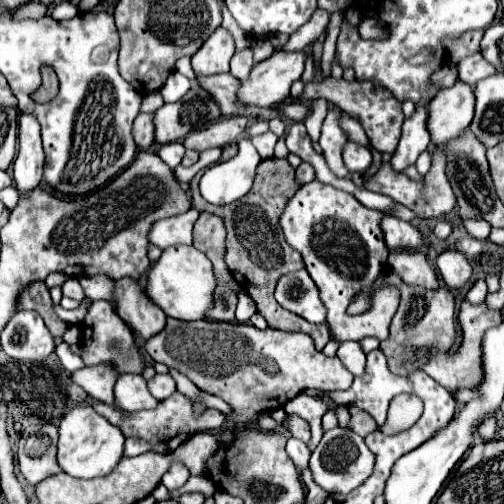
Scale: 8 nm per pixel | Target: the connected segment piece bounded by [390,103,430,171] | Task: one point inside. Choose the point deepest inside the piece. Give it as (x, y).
(415, 136)

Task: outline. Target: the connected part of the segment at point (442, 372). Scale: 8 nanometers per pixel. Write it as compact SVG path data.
M486 303L472 305L472 327L466 327L466 337L462 337L462 343L456 353L428 353L428 363L422 367L434 381L438 381L448 391L456 391L460 387L472 389L482 379L482 361L480 361L480 341L486 329L500 323L500 311L488 311Z

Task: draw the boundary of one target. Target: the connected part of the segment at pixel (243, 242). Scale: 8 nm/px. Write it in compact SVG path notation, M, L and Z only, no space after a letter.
M264 159L258 165L258 173L254 179L254 187L250 189L250 193L230 205L224 207L216 207L210 205L202 199L200 191L198 191L198 177L194 177L190 181L190 191L192 191L192 205L200 211L200 213L214 213L220 215L228 237L226 237L226 263L234 275L234 279L240 283L240 287L256 301L258 313L264 315L264 319L268 321L268 327L272 329L280 329L280 331L302 331L308 333L314 343L316 349L322 351L322 347L330 341L330 331L328 325L314 325L308 323L306 319L282 309L278 305L278 301L274 299L274 287L276 281L290 271L298 271L304 267L304 261L300 257L300 253L296 249L292 249L282 231L280 231L280 215L286 207L286 203L290 201L290 197L298 191L298 183L294 181L294 167L286 161L286 159Z

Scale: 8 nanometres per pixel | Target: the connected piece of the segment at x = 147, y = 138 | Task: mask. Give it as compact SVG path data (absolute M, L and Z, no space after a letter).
M140 113L134 119L134 141L138 143L140 149L148 149L154 143L154 123L152 123L152 113Z

